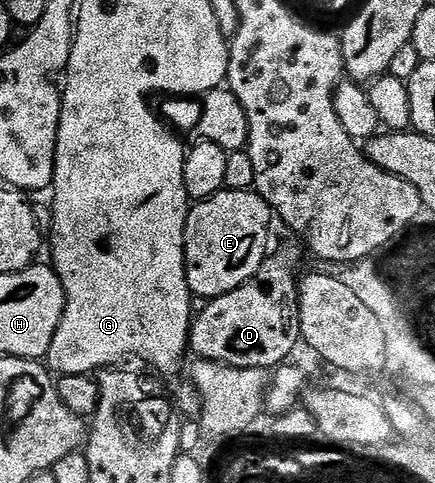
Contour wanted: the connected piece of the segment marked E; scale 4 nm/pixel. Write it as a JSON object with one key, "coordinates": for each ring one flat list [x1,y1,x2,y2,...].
{"coordinates":[[254,190,214,194,189,207,184,231,184,269,193,297,215,298,238,290,254,278,269,255,268,231,274,213]]}

